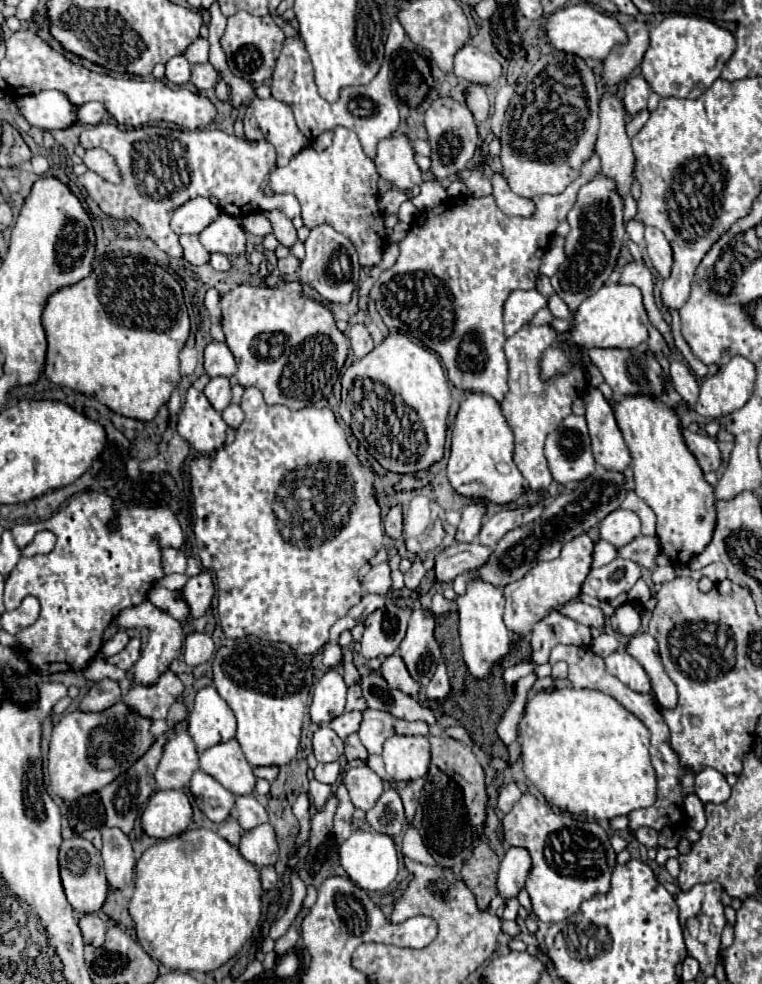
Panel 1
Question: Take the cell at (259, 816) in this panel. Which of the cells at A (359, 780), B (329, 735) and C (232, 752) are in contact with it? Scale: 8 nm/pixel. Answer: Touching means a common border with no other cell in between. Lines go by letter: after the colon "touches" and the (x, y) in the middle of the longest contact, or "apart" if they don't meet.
A: apart
B: apart
C: touches (245, 794)

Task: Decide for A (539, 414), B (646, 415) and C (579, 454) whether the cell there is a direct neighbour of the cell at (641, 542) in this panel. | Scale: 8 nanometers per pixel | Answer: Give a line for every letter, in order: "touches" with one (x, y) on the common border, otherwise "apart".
A: apart
B: touches (658, 541)
C: apart

